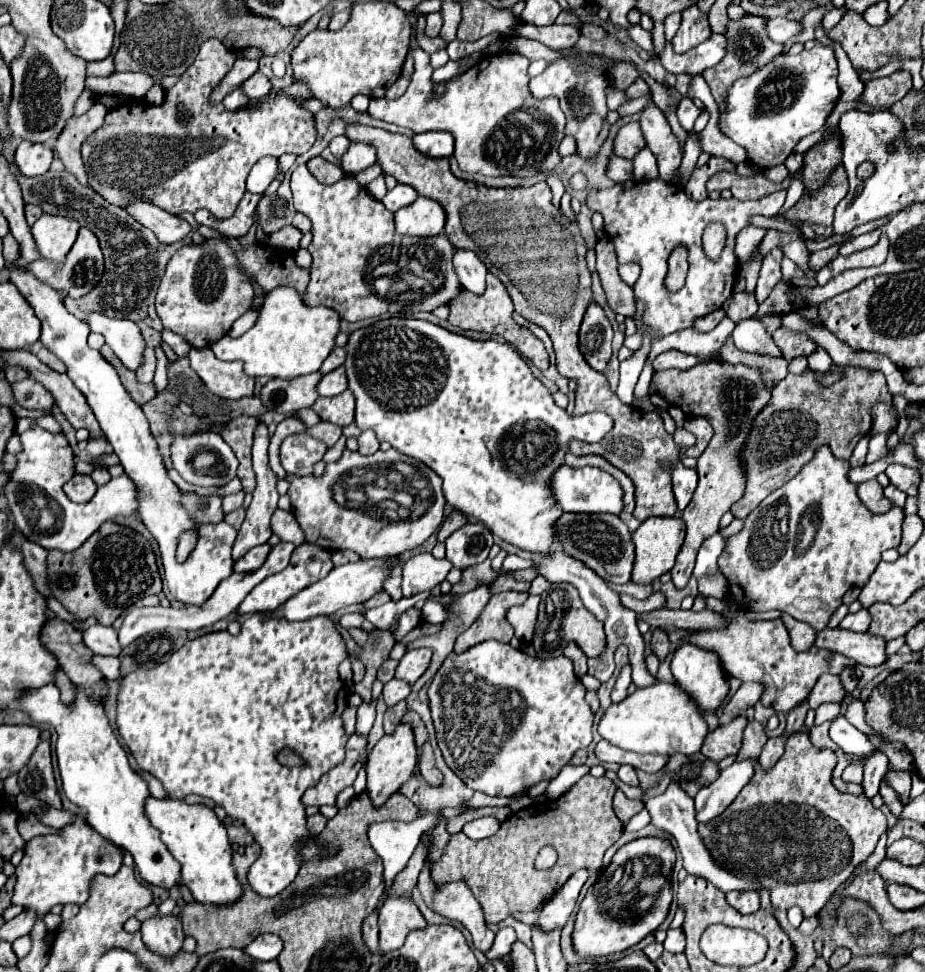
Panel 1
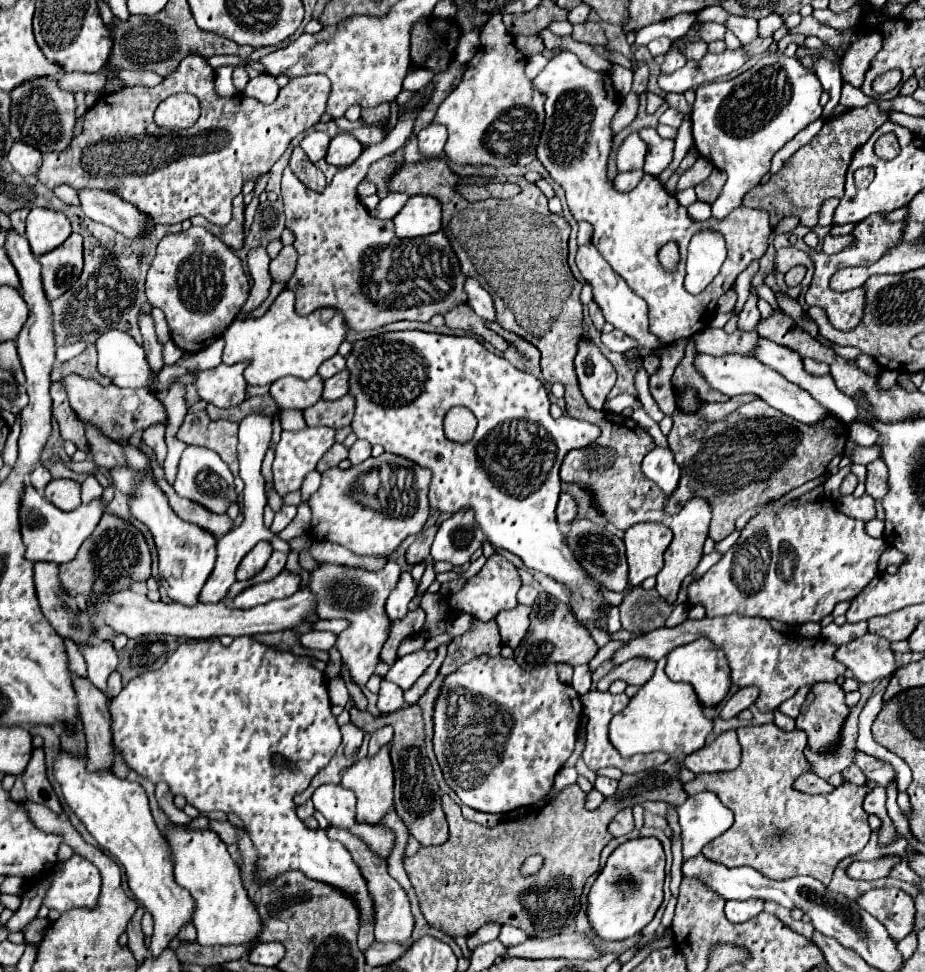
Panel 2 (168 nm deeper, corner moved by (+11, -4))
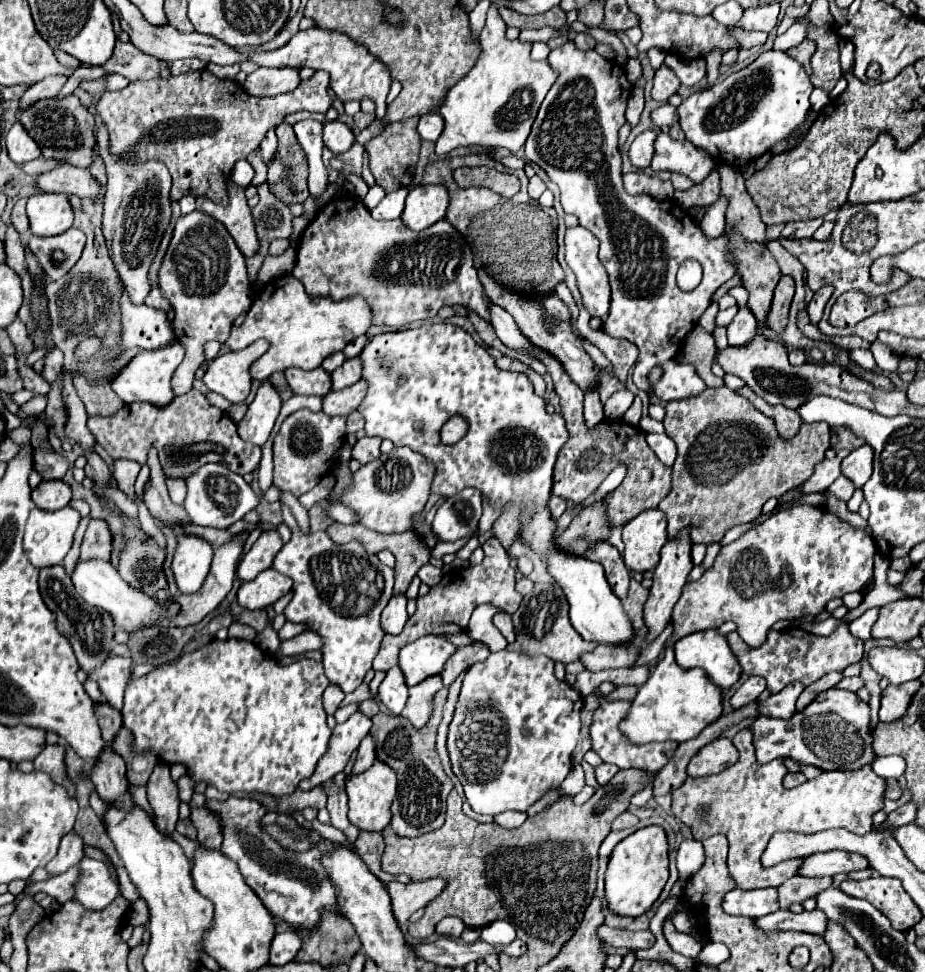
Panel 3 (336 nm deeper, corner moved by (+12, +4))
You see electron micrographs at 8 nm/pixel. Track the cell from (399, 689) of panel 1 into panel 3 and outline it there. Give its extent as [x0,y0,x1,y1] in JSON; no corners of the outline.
[377,666,407,714]

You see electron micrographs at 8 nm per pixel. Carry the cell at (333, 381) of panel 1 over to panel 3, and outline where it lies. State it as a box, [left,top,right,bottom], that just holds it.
[331,358,361,390]

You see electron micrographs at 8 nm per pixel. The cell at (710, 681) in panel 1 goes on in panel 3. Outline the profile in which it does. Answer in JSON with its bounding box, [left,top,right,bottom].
[673,630,741,688]

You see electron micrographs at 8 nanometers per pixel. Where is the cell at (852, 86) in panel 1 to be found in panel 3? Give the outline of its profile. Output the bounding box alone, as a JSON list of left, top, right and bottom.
[810,88,830,112]

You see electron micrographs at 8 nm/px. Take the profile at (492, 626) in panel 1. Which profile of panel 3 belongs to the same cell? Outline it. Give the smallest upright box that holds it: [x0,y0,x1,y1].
[441,642,489,688]

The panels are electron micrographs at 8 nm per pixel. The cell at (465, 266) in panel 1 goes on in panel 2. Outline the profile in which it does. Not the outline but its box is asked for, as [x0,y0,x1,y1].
[464,278,496,322]

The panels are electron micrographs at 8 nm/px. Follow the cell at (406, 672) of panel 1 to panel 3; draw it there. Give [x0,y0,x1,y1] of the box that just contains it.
[399,636,457,686]

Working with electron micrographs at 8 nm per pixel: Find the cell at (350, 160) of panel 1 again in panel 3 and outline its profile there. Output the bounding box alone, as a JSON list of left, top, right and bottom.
[323,120,353,154]

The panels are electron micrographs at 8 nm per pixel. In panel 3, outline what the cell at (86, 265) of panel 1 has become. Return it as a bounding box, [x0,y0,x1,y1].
[27,228,85,280]

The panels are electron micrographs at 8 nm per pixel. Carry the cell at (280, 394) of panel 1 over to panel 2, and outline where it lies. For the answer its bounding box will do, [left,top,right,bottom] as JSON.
[270,374,324,410]

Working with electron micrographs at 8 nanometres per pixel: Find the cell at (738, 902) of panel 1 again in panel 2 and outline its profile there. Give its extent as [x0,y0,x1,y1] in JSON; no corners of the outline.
[726,900,764,922]

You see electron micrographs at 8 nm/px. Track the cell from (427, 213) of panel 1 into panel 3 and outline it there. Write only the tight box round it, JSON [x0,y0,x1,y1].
[401,186,449,230]

